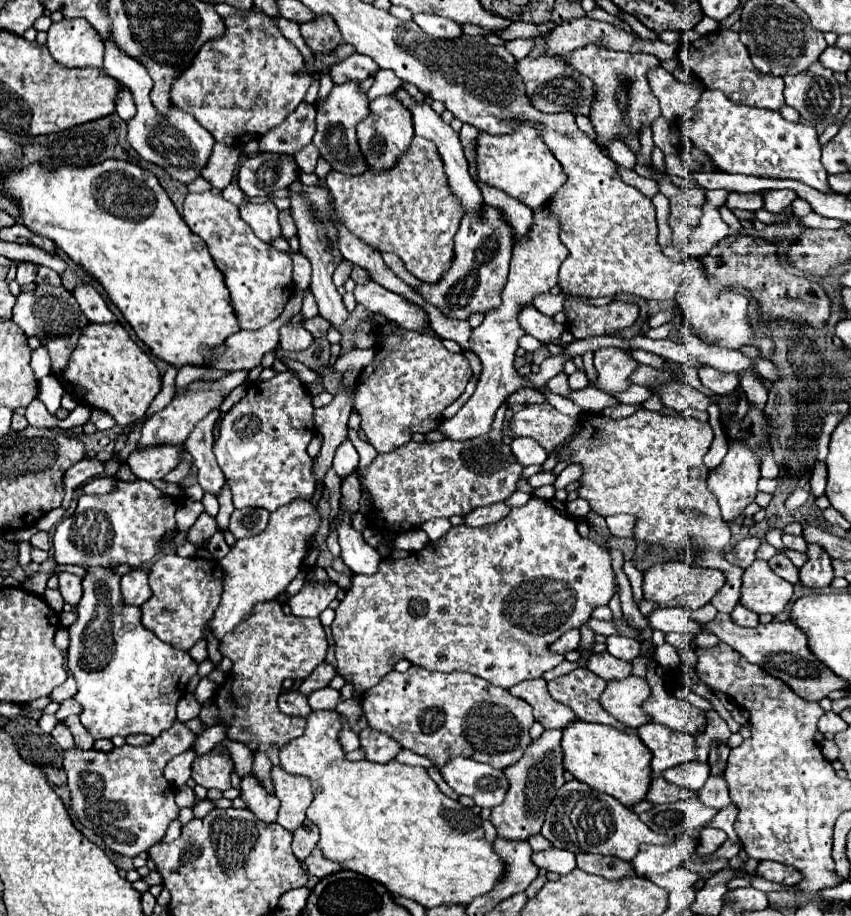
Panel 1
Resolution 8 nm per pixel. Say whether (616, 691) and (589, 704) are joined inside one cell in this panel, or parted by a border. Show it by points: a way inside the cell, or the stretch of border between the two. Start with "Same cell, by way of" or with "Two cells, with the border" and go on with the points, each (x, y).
Two cells, with the border (608, 683), (600, 699), (603, 708), (606, 708), (607, 712), (610, 712), (611, 716), (614, 716), (619, 722), (626, 724), (629, 728), (636, 729)

